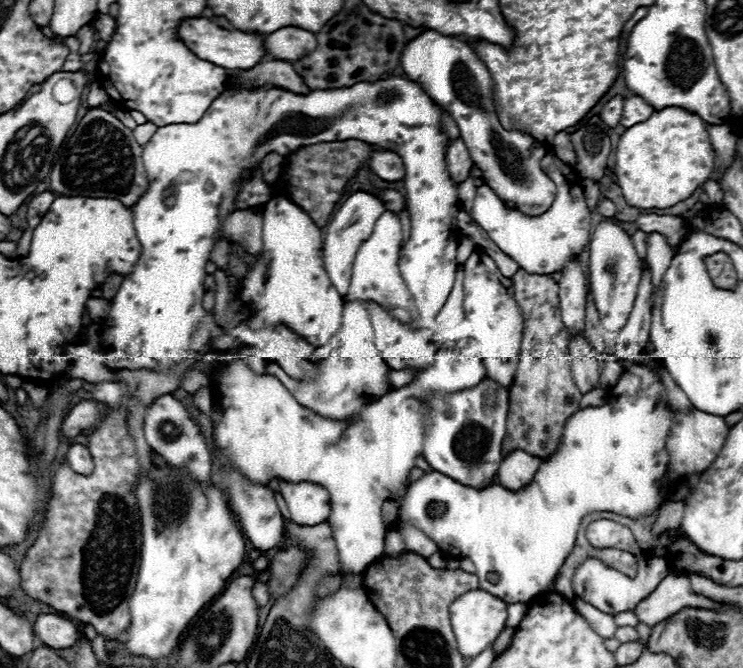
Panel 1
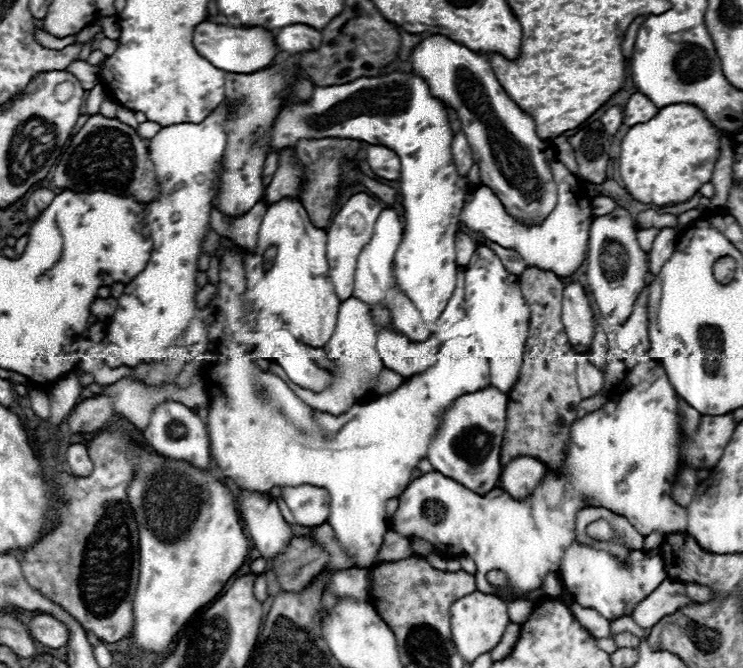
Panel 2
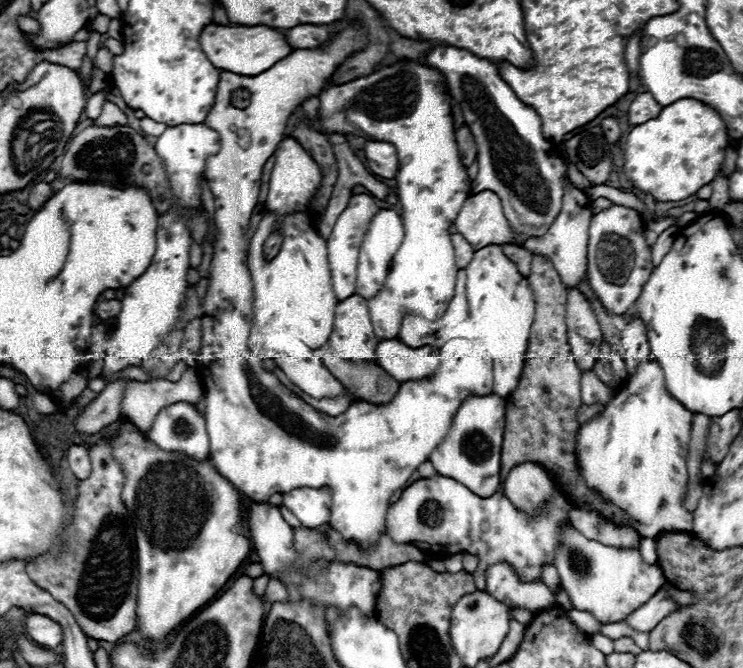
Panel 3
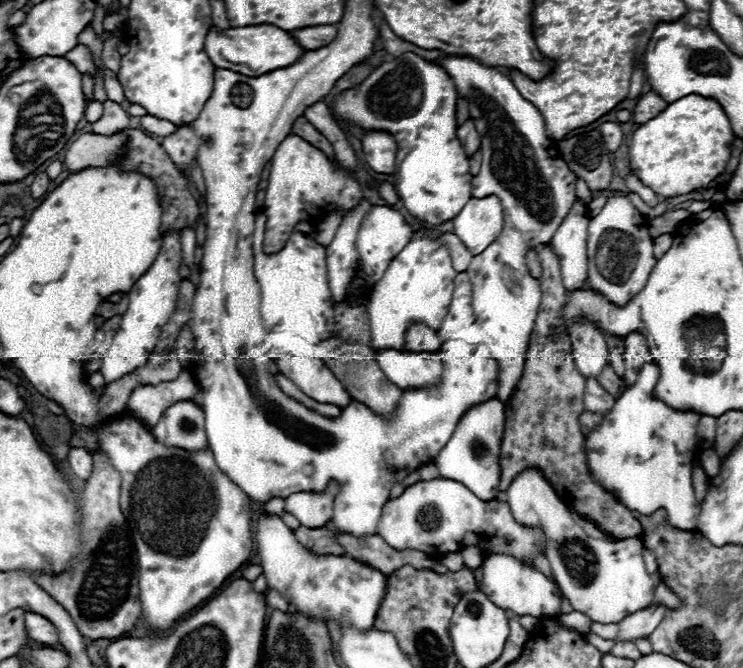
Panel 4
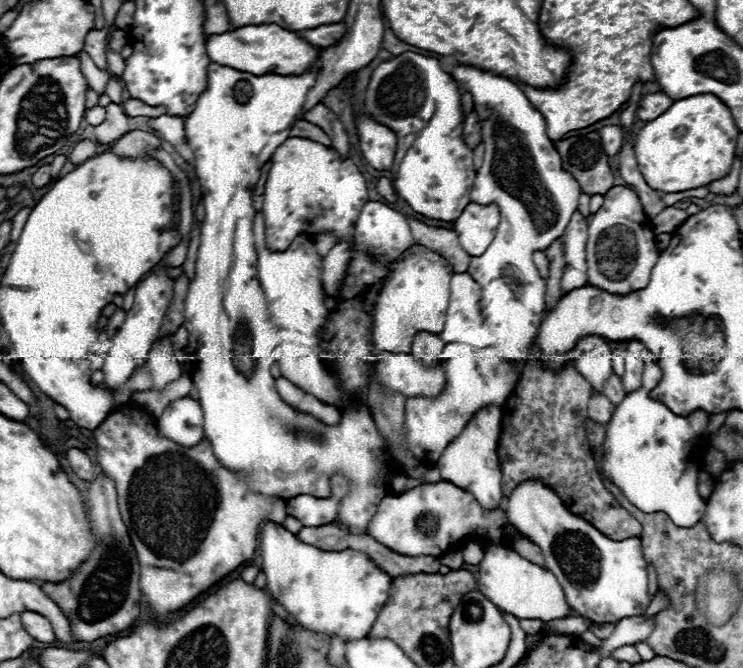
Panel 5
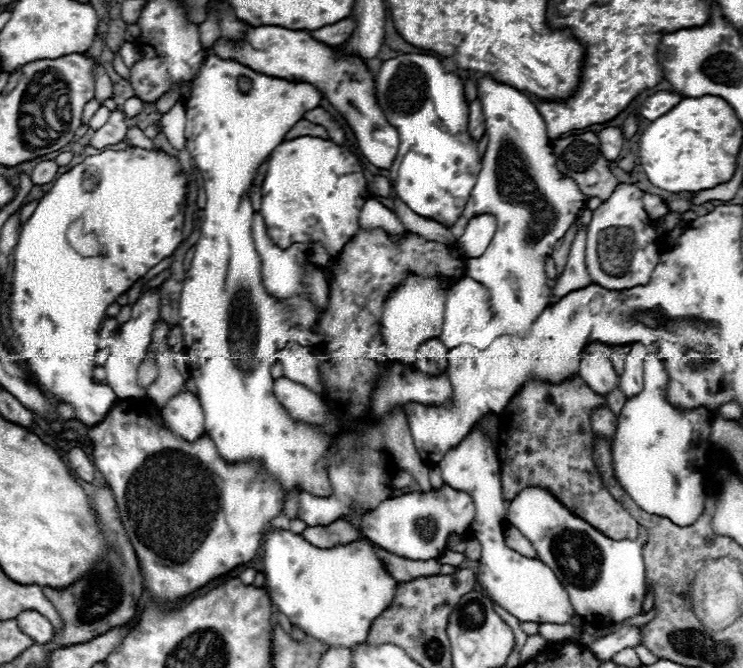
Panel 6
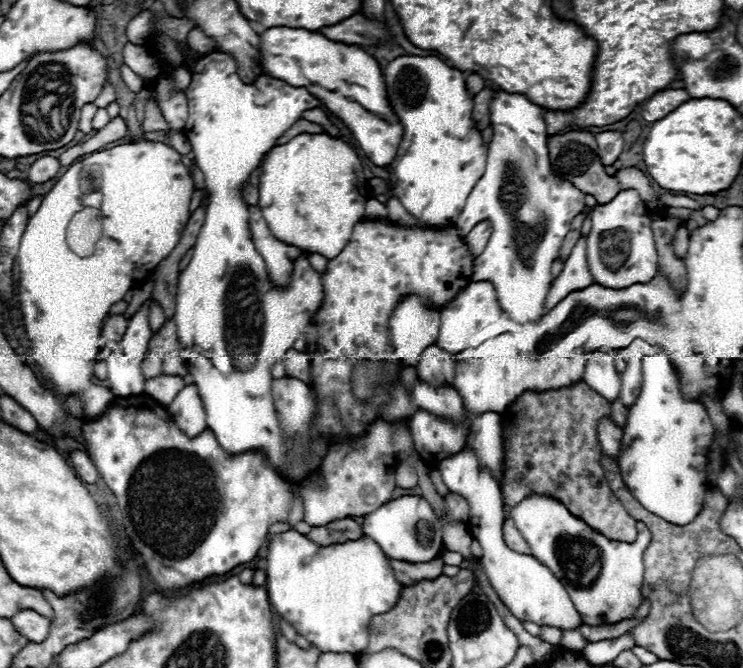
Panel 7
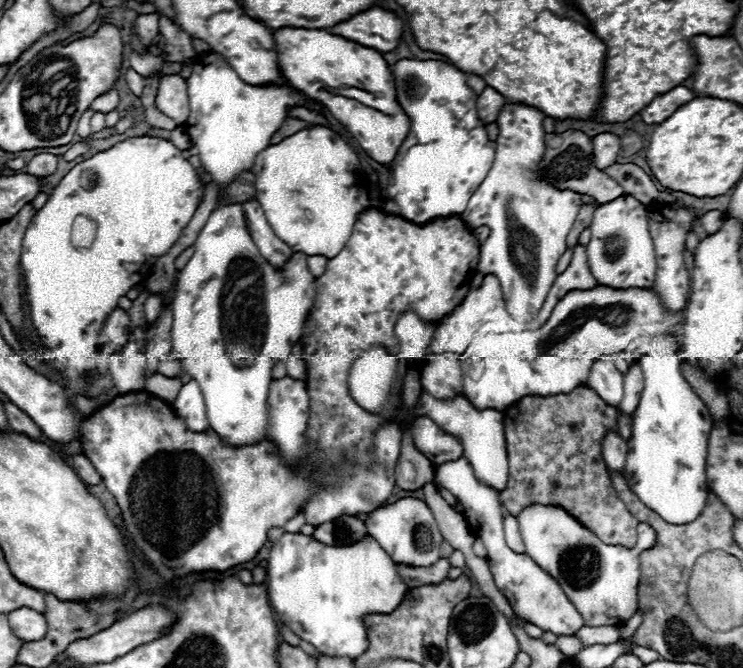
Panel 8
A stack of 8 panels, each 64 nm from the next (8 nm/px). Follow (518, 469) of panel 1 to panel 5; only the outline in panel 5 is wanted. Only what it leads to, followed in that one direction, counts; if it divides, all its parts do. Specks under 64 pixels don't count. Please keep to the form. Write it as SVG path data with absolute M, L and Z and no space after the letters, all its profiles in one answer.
M524 480L520 482L514 492L508 496L508 506L506 506L508 518L510 522L524 532L536 546L540 546L540 550L544 552L546 558L546 566L548 570L558 578L566 602L570 604L570 608L574 608L580 616L586 616L592 622L618 622L626 616L636 616L636 614L644 614L648 604L650 604L650 596L648 596L648 574L646 574L646 560L642 554L642 542L640 538L626 538L626 540L610 540L606 538L602 532L598 532L594 526L590 526L586 520L570 514L570 510L566 510L566 506L562 504L562 500L554 494L554 490L550 490L544 482L540 480Z

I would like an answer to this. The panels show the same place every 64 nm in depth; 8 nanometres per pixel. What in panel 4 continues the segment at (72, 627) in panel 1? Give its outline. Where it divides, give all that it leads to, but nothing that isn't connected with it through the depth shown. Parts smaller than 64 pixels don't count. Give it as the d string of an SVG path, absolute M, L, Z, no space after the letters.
M26 612L24 624L26 624L26 632L32 640L36 640L40 644L46 644L46 646L56 646L58 644L56 626L50 620L46 620L44 616L34 614L34 612Z

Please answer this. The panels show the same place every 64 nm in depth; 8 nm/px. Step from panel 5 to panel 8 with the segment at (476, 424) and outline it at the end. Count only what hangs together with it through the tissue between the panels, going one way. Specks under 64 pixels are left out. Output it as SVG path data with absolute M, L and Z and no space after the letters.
M460 456L458 460L452 460L452 462L438 464L434 472L436 472L436 480L462 502L464 518L466 518L468 526L472 528L470 532L476 538L480 538L486 548L484 560L486 560L488 570L494 578L494 584L504 594L504 598L512 606L514 614L536 624L542 630L554 632L558 636L576 634L584 626L584 622L582 622L582 616L578 614L578 610L574 608L574 604L564 594L562 586L546 570L542 570L530 556L518 554L506 546L504 530L502 530L504 508L500 502L500 492L494 490L492 486L482 484L474 474L472 464L464 456Z

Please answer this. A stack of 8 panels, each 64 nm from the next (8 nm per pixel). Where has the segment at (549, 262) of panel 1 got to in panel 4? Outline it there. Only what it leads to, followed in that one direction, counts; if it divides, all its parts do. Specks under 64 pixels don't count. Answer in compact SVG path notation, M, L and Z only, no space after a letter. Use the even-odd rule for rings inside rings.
M496 196L470 198L454 218L454 234L458 234L472 254L480 254L486 246L498 240L502 228L504 214ZM580 198L574 200L570 212L558 226L556 234L548 242L556 256L560 258L560 274L566 290L578 290L586 280L586 242L588 242L588 222L590 214Z

